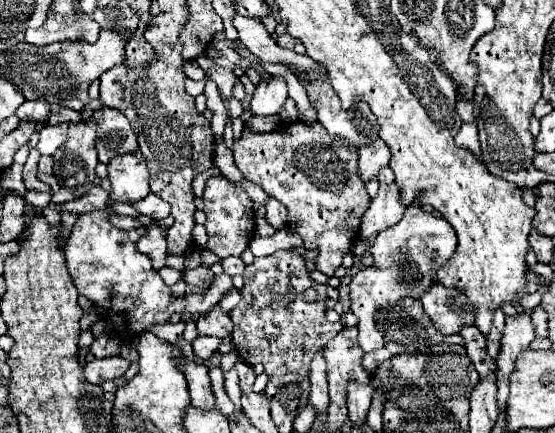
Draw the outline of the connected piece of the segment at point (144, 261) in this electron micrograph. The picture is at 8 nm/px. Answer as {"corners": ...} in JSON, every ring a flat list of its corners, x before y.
{"corners":[[107,209,79,215,67,239,65,257,69,275,73,277,73,285,77,287,79,295,97,305,103,317,115,325,123,339,133,339,135,335,149,331,153,325,169,323,173,313,203,315,211,311,233,287,231,277,223,273,221,277,215,277,213,285,203,293,185,293,175,297,171,287,167,287,159,273,151,267,149,255,139,253,137,243,127,239,123,229,117,229,107,221]]}

